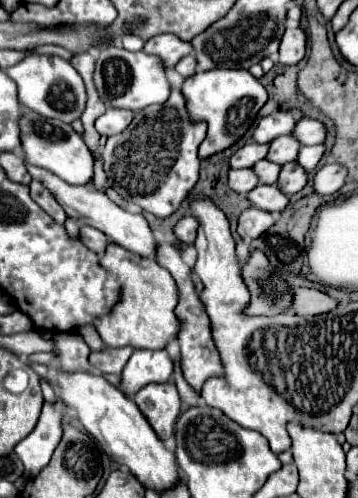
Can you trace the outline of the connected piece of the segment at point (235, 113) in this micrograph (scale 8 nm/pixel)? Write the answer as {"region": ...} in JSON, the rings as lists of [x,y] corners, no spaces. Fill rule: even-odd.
{"region":[[[210,69],[194,73],[184,81],[182,93],[188,99],[190,117],[194,121],[204,119],[208,123],[208,135],[200,145],[200,157],[210,157],[236,143],[254,123],[260,107],[268,99],[262,83],[246,69]]]}

